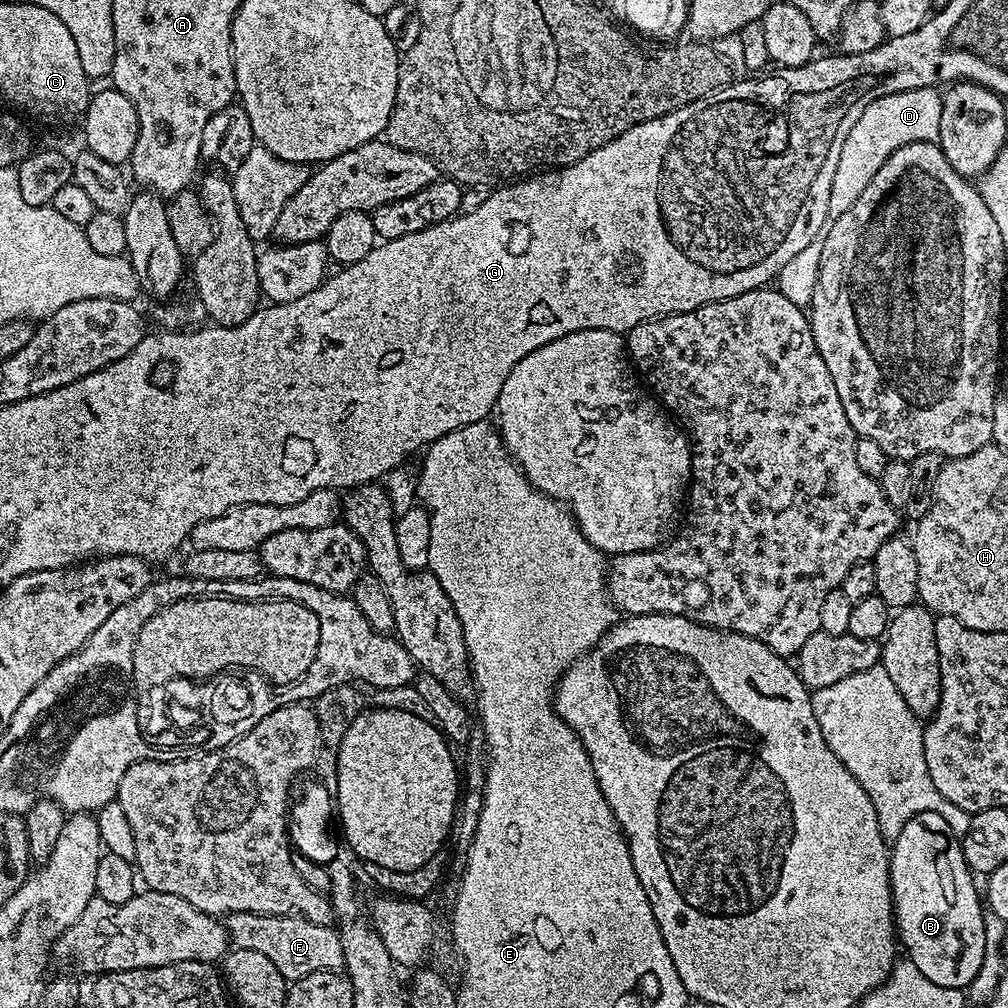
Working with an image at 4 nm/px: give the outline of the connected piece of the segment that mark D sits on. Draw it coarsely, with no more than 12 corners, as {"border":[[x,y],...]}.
{"border":[[939,87],[870,102],[830,190],[846,214],[899,148],[939,141]]}

